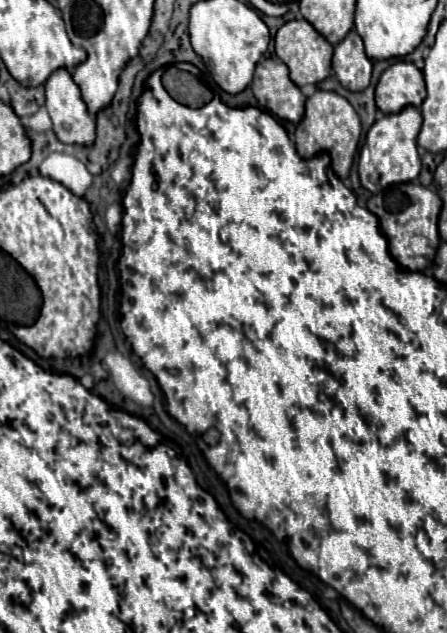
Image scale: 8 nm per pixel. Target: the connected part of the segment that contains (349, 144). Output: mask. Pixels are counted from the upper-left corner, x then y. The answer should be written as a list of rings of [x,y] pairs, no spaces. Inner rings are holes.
[[[316,91],[308,101],[306,101],[306,115],[304,119],[298,123],[296,127],[296,151],[300,157],[308,159],[314,157],[320,151],[326,151],[332,157],[332,165],[334,165],[334,173],[340,179],[346,179],[358,149],[358,141],[360,141],[360,117],[354,111],[354,107],[338,93],[334,91]]]

